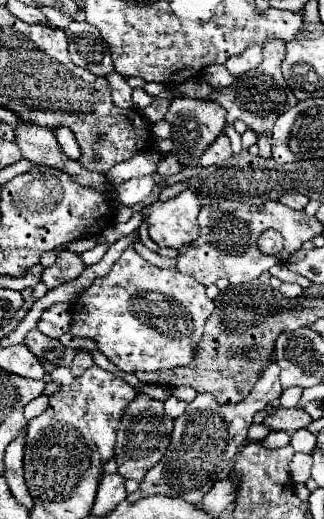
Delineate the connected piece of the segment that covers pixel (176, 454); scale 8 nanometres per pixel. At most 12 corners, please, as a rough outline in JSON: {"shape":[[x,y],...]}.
{"shape":[[270,363],[250,395],[200,393],[170,447],[126,497],[200,503],[230,471],[256,411],[282,393]]}

